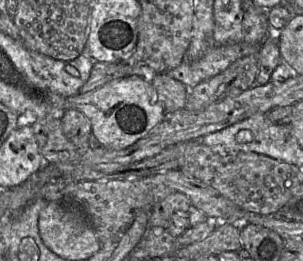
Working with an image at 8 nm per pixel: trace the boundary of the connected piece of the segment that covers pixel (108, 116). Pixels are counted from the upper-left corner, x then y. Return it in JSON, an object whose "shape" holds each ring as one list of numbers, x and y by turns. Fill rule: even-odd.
{"shape":[[136,75,115,79,90,92,66,97,64,110,69,108,79,110,89,120,95,144,111,149,126,148,146,136,162,121,166,112,149,78]]}

